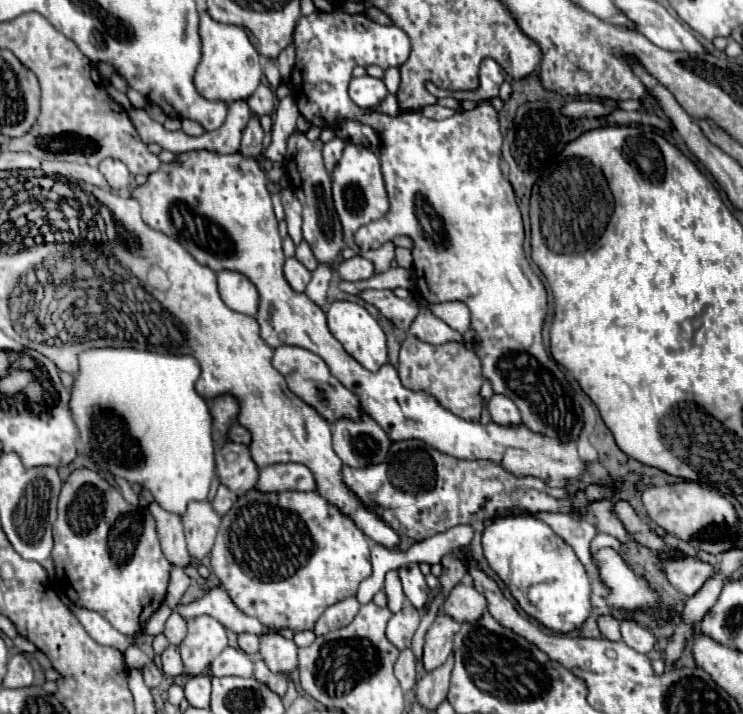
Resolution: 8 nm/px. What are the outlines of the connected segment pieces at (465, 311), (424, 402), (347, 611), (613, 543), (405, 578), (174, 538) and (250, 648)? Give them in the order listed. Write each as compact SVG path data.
M420 301L420 305L430 307L436 317L440 317L444 323L448 323L452 329L460 333L466 333L470 327L470 309L462 301L446 301L436 305L428 305L426 301Z
M192 151L184 155L176 155L174 163L162 163L156 173L148 177L148 181L132 193L134 199L138 199L142 207L144 221L166 235L172 235L200 265L210 267L212 271L238 271L246 275L254 287L260 293L260 311L256 321L262 327L262 339L272 347L280 345L296 345L302 349L308 349L316 355L320 355L330 373L344 383L350 391L360 395L360 401L364 403L364 409L372 419L386 431L386 435L392 441L402 441L402 439L420 439L426 445L452 455L456 459L488 459L492 463L498 463L506 471L510 471L516 477L538 477L550 487L566 487L568 481L578 481L582 473L588 469L588 463L580 459L576 441L560 441L556 437L546 437L542 433L534 433L528 429L526 423L520 425L498 425L494 421L482 425L482 423L472 423L464 421L462 417L454 415L446 407L442 407L432 395L426 391L412 391L404 387L398 381L396 367L392 363L382 365L378 371L368 371L364 369L354 357L350 357L342 343L330 333L326 325L326 315L324 311L306 295L294 291L288 281L282 275L284 267L284 253L282 253L282 237L278 235L278 221L272 211L272 201L270 201L270 191L268 191L268 179L264 169L260 167L258 159L254 157L244 157L240 153L234 155L212 155L212 151Z
M348 597L332 607L328 607L328 611L324 611L324 615L318 619L314 631L316 635L326 635L328 631L336 631L340 627L346 627L358 613L360 603L356 597Z
M598 533L596 537L594 537L594 541L592 541L592 551L598 551L598 549L602 549L602 547L612 547L612 549L616 549L616 551L620 551L622 549L622 543L616 539L616 537L610 537L610 535L604 535L604 533Z
M418 563L402 565L398 569L398 575L400 575L402 587L404 587L404 595L408 597L408 601L418 611L424 611L424 607L428 605L428 599L430 599L430 589L428 589L428 585L424 581L424 575L418 569Z
M150 503L148 511L156 521L158 539L160 539L160 545L162 545L166 559L174 565L180 565L180 567L192 563L192 557L188 555L188 549L186 549L186 539L184 539L180 515L164 511L158 503Z
M242 633L242 635L238 637L238 645L240 645L240 649L242 649L242 651L246 651L248 655L252 655L252 653L256 653L256 651L258 651L260 641L258 641L258 635Z

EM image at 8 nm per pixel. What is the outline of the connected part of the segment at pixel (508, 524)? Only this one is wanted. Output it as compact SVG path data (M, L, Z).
M534 517L496 519L482 535L484 557L490 569L510 589L520 609L556 633L580 629L590 617L590 579L572 547L558 537L544 521Z

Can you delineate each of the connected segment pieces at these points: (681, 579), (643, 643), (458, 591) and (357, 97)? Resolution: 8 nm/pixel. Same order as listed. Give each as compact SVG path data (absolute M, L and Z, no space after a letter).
M676 549L658 553L658 559L660 559L660 569L668 579L668 583L688 597L696 595L716 571L714 565L698 557L680 555Z
M622 621L622 639L628 647L640 651L640 653L650 653L656 639L648 629L638 627L634 621Z
M458 583L444 601L444 613L458 623L474 623L486 609L486 599L472 585Z
M364 75L364 77L354 77L350 83L350 97L358 107L366 107L372 109L376 105L380 105L386 99L388 91L386 85L382 83L382 79Z

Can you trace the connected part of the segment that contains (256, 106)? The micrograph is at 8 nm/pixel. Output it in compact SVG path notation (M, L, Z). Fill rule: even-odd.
M260 85L260 87L254 91L254 95L248 99L248 105L250 105L250 109L252 109L258 117L262 117L262 115L272 115L272 111L274 111L274 95L272 95L272 91L270 91L266 85Z

